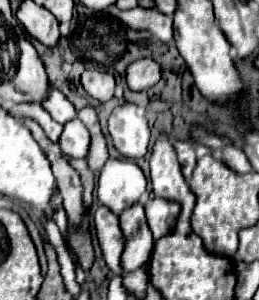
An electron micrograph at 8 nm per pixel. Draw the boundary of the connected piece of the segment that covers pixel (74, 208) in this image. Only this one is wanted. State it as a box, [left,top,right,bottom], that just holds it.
[26,118,84,224]

